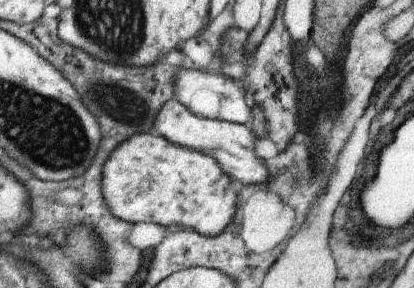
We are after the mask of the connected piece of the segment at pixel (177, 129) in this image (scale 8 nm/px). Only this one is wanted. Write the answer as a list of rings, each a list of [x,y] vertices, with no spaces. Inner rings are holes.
[[[172,97],[161,104],[155,116],[151,132],[169,140],[172,144],[183,146],[214,158],[220,168],[232,179],[242,184],[267,183],[269,175],[264,160],[254,154],[258,139],[250,126],[218,119],[207,119],[191,113],[179,100]]]

